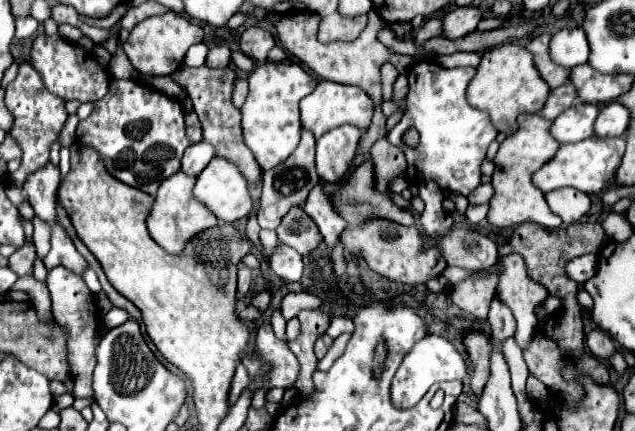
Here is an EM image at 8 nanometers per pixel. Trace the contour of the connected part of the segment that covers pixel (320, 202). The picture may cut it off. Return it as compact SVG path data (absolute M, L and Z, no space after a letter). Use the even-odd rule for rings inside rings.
M321 185L311 189L311 193L309 193L307 201L305 201L305 213L317 223L317 227L319 227L319 231L323 235L323 241L327 243L329 253L331 253L333 247L337 245L343 229L347 227L347 223L335 213L331 199L323 191Z

